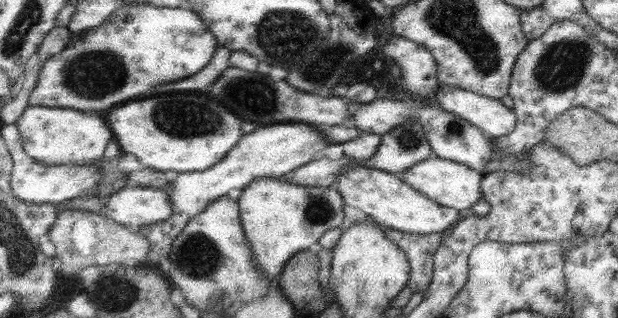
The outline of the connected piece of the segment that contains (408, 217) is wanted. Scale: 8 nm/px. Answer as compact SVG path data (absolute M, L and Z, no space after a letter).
M349 165L345 167L335 181L335 189L339 191L343 205L355 207L369 215L369 219L379 225L381 229L395 229L399 233L415 233L415 235L431 235L431 233L443 233L449 231L457 223L457 209L449 209L445 205L439 205L419 193L417 189L411 189L401 175L397 173L385 173L379 169L369 169L361 165Z

